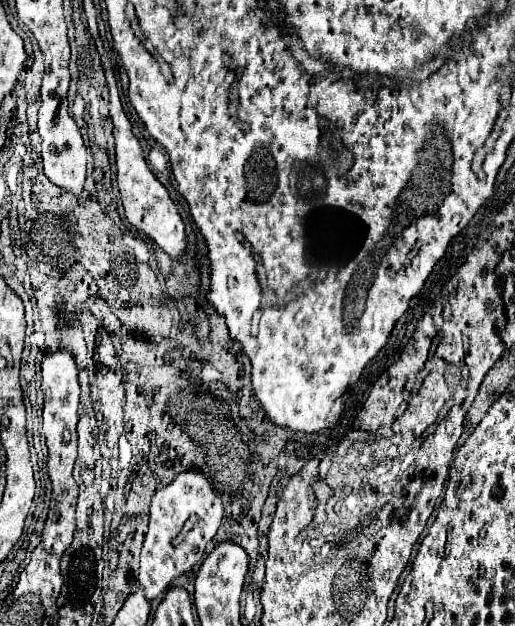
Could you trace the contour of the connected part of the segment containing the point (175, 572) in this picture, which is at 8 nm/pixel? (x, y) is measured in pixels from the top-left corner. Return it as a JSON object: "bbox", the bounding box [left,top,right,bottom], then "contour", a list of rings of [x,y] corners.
{"bbox":[139,470,223,600],"contour":[[[189,470],[179,474],[169,486],[161,488],[151,502],[145,544],[141,550],[139,584],[145,590],[147,600],[157,598],[167,590],[167,586],[181,574],[189,572],[205,554],[207,544],[215,538],[223,518],[223,504],[219,494],[211,488],[209,480],[197,472]]]}

